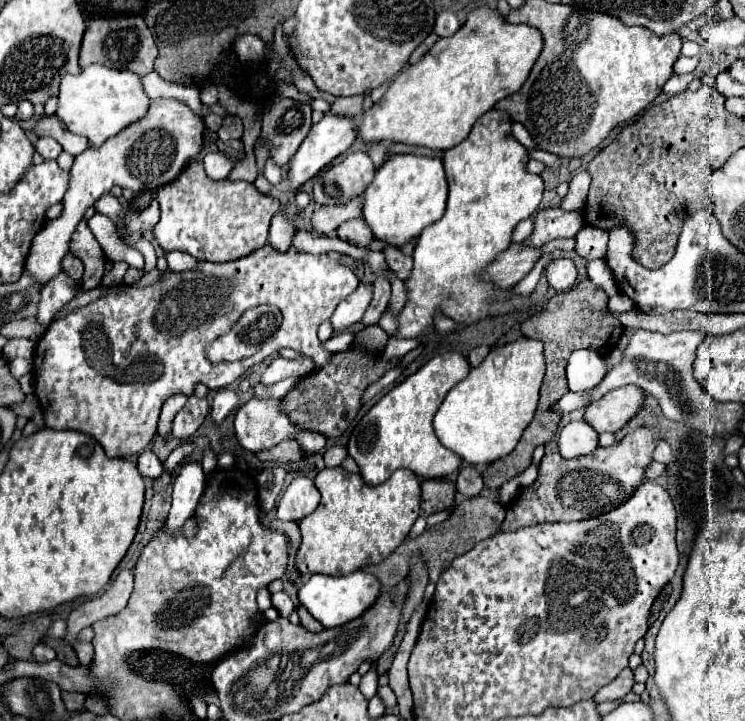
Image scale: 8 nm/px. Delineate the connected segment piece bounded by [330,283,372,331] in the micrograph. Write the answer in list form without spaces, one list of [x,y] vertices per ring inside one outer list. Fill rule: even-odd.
[[[360,283],[360,287],[350,295],[346,297],[338,307],[336,311],[332,313],[330,317],[330,323],[332,323],[332,329],[334,331],[344,331],[348,329],[350,325],[358,323],[368,307],[372,299],[372,285],[364,285]]]

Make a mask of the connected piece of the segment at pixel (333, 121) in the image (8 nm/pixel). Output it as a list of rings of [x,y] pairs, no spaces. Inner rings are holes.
[[[326,113],[322,117],[320,123],[312,125],[308,137],[302,141],[300,149],[296,151],[296,155],[290,159],[288,169],[286,169],[286,181],[290,183],[290,191],[296,193],[306,181],[310,181],[318,171],[322,171],[326,165],[330,165],[332,159],[336,159],[338,155],[342,155],[344,151],[348,151],[348,147],[354,143],[356,139],[356,131],[354,131],[354,119],[352,117],[338,117],[332,113]]]

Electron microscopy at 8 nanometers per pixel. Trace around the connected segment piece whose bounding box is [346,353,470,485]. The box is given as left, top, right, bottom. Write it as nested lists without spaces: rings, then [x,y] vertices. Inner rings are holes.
[[[444,353],[430,359],[414,375],[386,393],[354,427],[348,439],[348,455],[358,463],[366,485],[384,483],[396,469],[404,467],[420,479],[444,479],[454,473],[462,459],[446,449],[432,429],[432,417],[446,393],[470,373],[470,363],[460,353]]]

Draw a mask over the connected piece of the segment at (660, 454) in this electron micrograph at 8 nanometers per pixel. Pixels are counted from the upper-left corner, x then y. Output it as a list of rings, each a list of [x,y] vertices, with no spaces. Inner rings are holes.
[[[660,441],[658,447],[654,449],[652,457],[654,457],[654,461],[660,461],[660,463],[668,465],[672,461],[672,449],[670,449],[670,445],[666,441]]]

